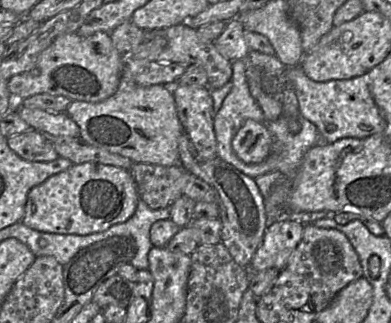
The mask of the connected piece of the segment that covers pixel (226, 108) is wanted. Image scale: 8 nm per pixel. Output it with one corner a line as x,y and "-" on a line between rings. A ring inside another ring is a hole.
239,59
232,62
232,78
231,82
233,87
230,93
222,102
219,111
214,115
214,132
217,141
217,156
223,161
233,165
235,168
246,174
247,176
256,179
267,173
259,172
254,169
258,167
248,167
242,160
238,158
234,150
232,149
232,140
238,130
242,127
244,122
248,119
252,119
258,122
264,122
264,113
258,103
254,100
250,94
247,79
246,79
246,59

